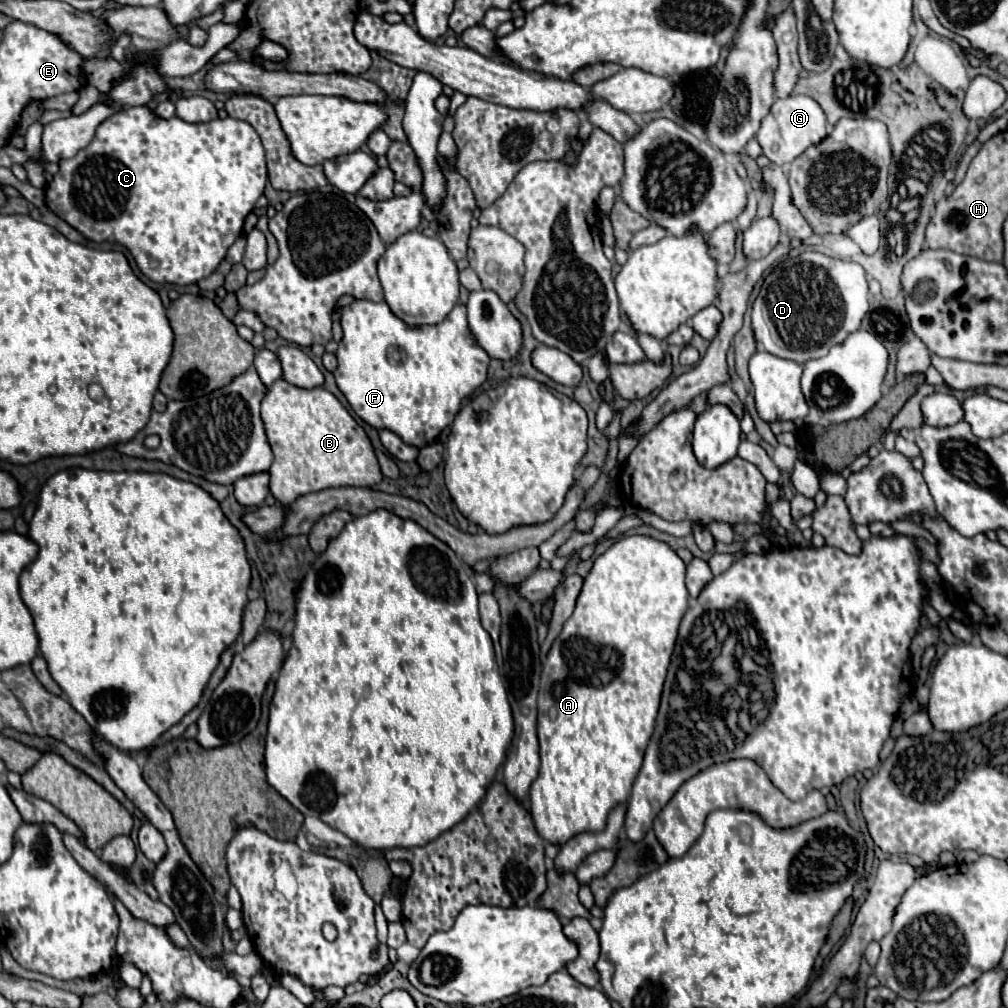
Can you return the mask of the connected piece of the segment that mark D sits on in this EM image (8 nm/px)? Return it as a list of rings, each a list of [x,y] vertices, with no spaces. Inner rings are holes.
[[[805,251],[801,255],[781,261],[763,281],[763,287],[753,301],[751,323],[755,341],[769,353],[791,359],[797,363],[807,363],[811,359],[823,357],[829,353],[833,345],[843,343],[843,339],[861,327],[861,319],[867,313],[869,305],[869,289],[867,289],[867,275],[861,265],[851,261],[841,261],[827,257],[817,251]]]

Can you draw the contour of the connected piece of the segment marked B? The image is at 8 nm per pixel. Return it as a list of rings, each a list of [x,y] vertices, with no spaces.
[[[279,379],[261,401],[261,419],[275,457],[269,469],[269,489],[281,505],[327,487],[371,487],[381,483],[383,475],[369,437],[327,389],[301,389]]]

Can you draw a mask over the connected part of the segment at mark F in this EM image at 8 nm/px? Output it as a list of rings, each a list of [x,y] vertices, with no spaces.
[[[357,299],[343,309],[341,315],[343,339],[337,349],[335,381],[351,409],[367,425],[375,429],[387,429],[399,435],[407,445],[423,449],[435,443],[445,427],[451,425],[461,401],[469,397],[485,379],[489,367],[489,355],[481,349],[467,325],[465,305],[455,305],[453,311],[437,325],[409,327],[391,313],[385,301],[373,303]]]

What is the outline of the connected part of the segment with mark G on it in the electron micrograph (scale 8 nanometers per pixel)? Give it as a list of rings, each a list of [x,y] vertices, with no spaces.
[[[787,95],[771,105],[769,115],[761,121],[761,127],[757,131],[757,141],[763,149],[763,155],[769,161],[785,167],[795,157],[799,157],[807,147],[817,145],[825,135],[827,135],[827,121],[819,103],[807,95]]]

